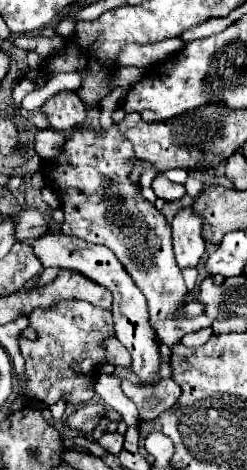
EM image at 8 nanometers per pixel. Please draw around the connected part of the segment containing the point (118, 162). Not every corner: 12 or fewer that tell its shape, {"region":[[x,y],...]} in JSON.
{"region":[[116,124],[76,126],[42,176],[60,234],[102,244],[172,348],[206,324]]}

